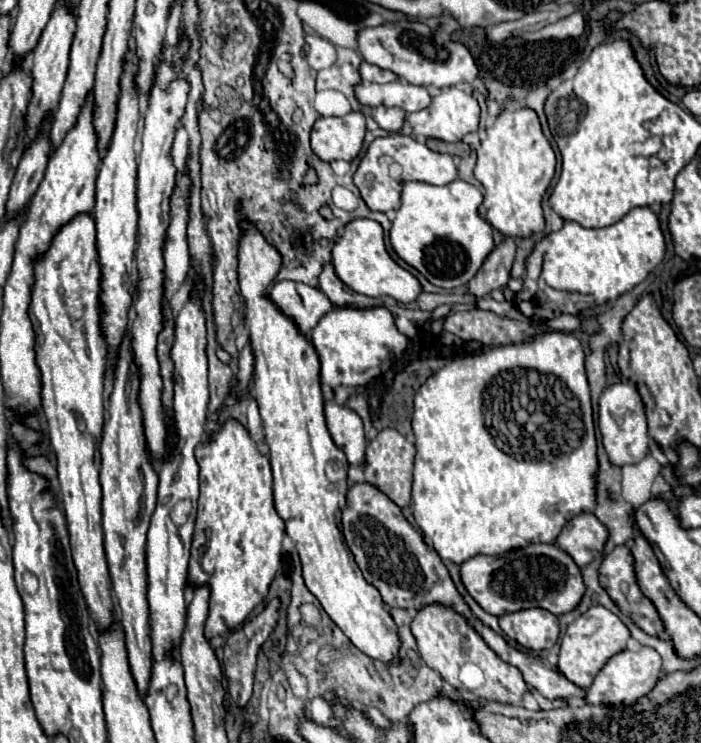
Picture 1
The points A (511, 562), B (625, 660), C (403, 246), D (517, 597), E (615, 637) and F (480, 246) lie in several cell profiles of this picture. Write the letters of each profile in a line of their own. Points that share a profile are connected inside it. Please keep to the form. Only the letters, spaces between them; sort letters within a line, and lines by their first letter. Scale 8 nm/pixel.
A D
B
C F
E

